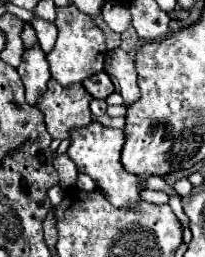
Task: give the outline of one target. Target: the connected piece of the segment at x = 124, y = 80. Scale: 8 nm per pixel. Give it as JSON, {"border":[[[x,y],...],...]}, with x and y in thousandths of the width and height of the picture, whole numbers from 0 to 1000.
{"border":[[[551,191],[522,206],[512,276],[580,315],[580,362],[610,385],[610,416],[678,393],[678,354],[659,354],[659,245],[600,191]]]}

